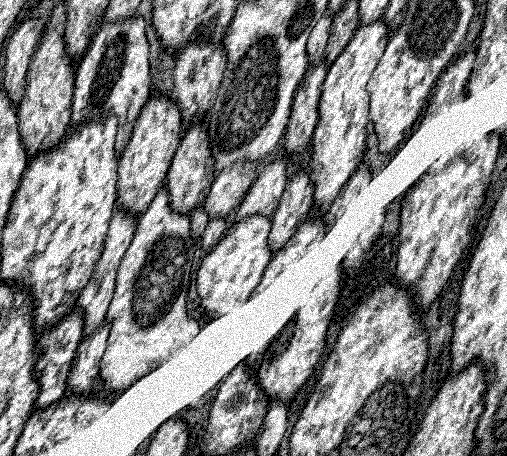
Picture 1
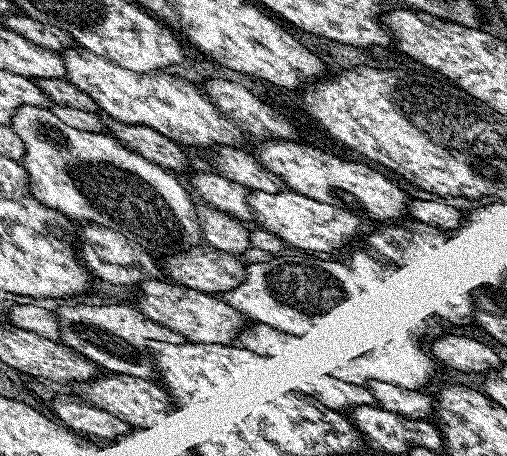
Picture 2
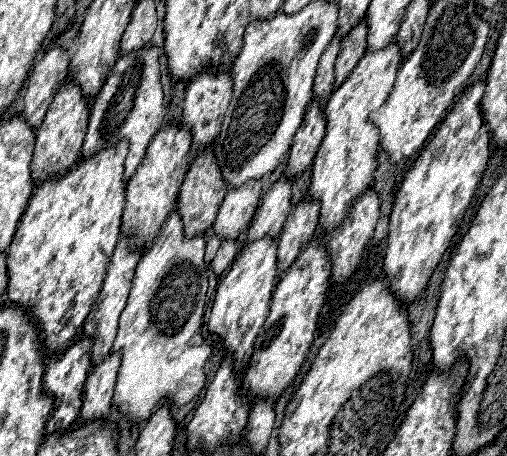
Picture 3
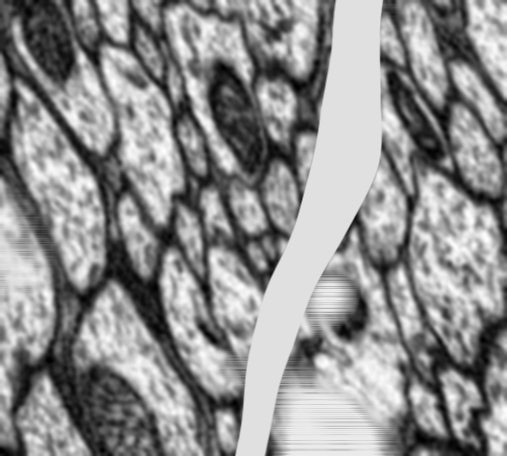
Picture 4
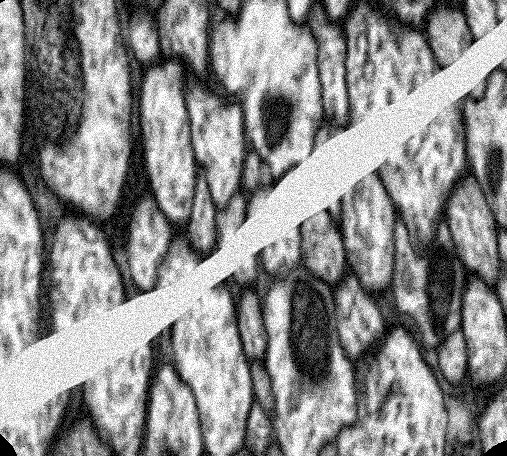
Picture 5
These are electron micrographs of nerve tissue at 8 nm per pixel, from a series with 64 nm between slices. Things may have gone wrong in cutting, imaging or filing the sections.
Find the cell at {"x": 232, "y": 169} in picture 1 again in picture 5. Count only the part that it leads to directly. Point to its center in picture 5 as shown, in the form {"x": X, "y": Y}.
{"x": 280, "y": 253}

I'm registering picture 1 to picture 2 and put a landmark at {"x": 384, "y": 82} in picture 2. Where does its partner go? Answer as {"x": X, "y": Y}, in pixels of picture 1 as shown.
{"x": 410, "y": 375}

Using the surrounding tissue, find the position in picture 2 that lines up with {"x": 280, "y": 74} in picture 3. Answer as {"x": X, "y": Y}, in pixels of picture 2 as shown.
{"x": 90, "y": 168}

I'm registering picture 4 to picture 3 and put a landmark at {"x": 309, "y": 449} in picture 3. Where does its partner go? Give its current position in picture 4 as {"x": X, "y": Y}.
{"x": 176, "y": 444}

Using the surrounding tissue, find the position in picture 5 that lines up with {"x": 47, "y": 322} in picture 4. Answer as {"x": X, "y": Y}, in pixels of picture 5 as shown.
{"x": 26, "y": 210}

